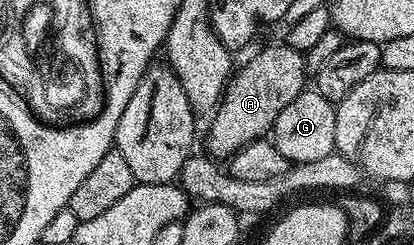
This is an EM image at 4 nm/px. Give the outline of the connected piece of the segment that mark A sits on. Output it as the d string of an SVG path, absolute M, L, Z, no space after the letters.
M285 42L261 49L240 72L238 69L232 75L219 107L214 109L210 117L211 129L207 132L206 155L223 162L249 142L264 139L277 122L277 114L281 114L281 110L285 110L293 98L303 93L306 80L308 83L309 73L304 53Z

